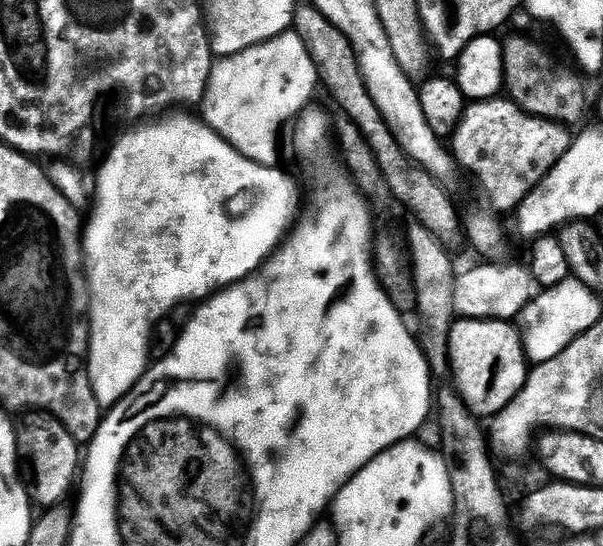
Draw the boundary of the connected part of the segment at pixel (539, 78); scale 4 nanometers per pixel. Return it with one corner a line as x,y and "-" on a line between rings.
525,36
504,37
501,49
503,50
503,70
505,71
505,87
508,99
519,105
523,111
532,116
538,116
544,120
554,120
557,124
574,126
581,120
581,115
585,112
585,88
581,85
582,77
576,71
568,72
565,68
560,68
553,61
553,56
541,44
536,44
533,40
528,40

